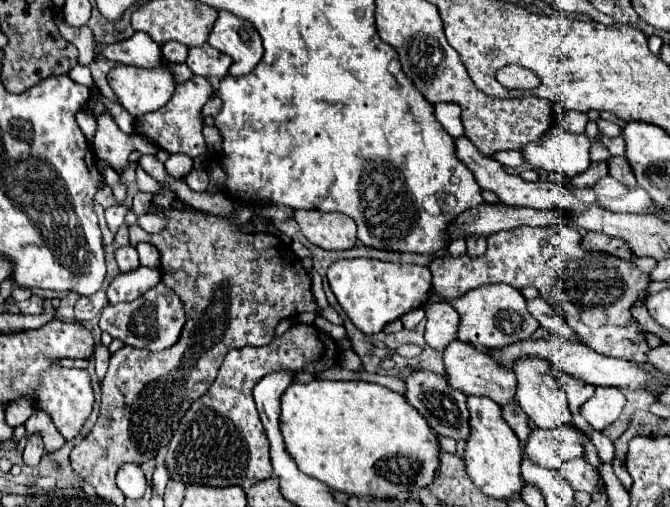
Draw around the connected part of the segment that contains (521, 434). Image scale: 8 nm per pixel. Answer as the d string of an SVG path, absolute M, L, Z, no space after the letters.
M509 404L509 406L503 406L503 418L513 428L513 432L517 434L517 438L521 442L525 442L527 436L529 436L529 426L527 426L525 412L517 404Z

